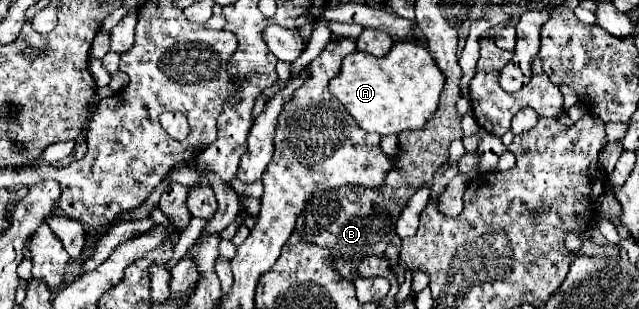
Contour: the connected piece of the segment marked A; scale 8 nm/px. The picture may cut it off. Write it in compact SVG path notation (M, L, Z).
M398 40L386 56L368 56L356 50L342 60L338 76L328 84L330 92L346 106L356 124L380 136L416 130L426 124L438 106L438 96L444 86L444 74L436 66L426 48L412 40Z

